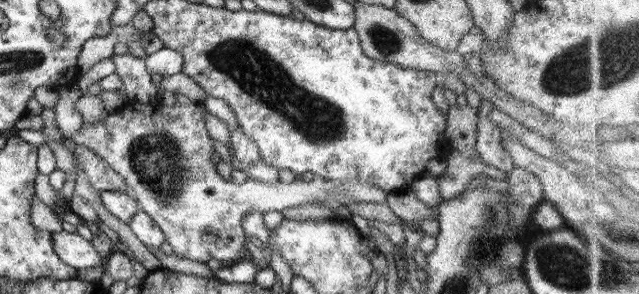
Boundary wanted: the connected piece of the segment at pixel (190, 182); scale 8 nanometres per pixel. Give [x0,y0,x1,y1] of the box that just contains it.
[73,100,387,263]

